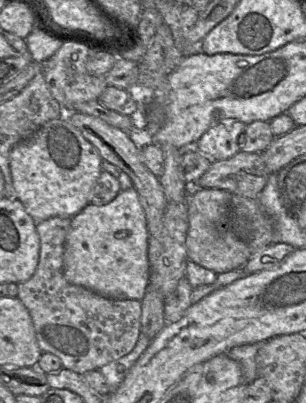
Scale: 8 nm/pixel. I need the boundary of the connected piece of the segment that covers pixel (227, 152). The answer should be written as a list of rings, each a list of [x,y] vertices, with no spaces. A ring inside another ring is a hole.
[[[223,119],[210,127],[194,147],[211,161],[229,159],[240,151],[239,136],[245,127],[246,124],[236,119]]]

